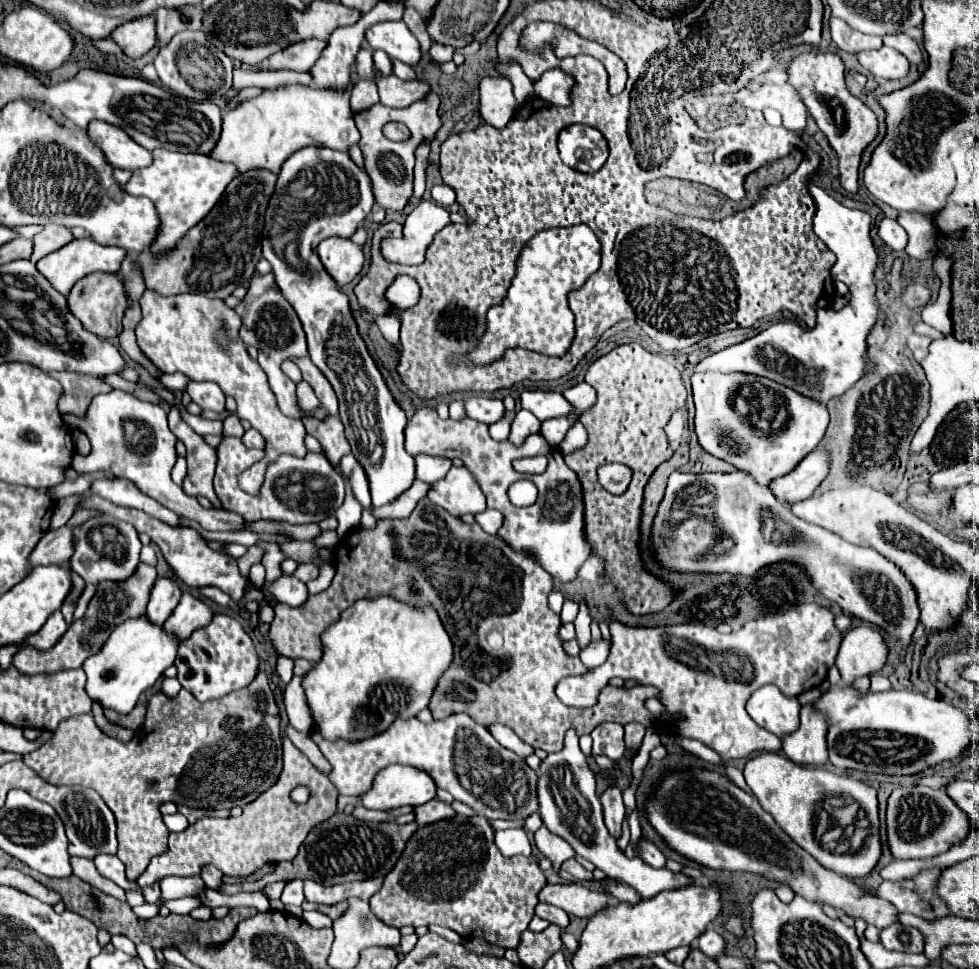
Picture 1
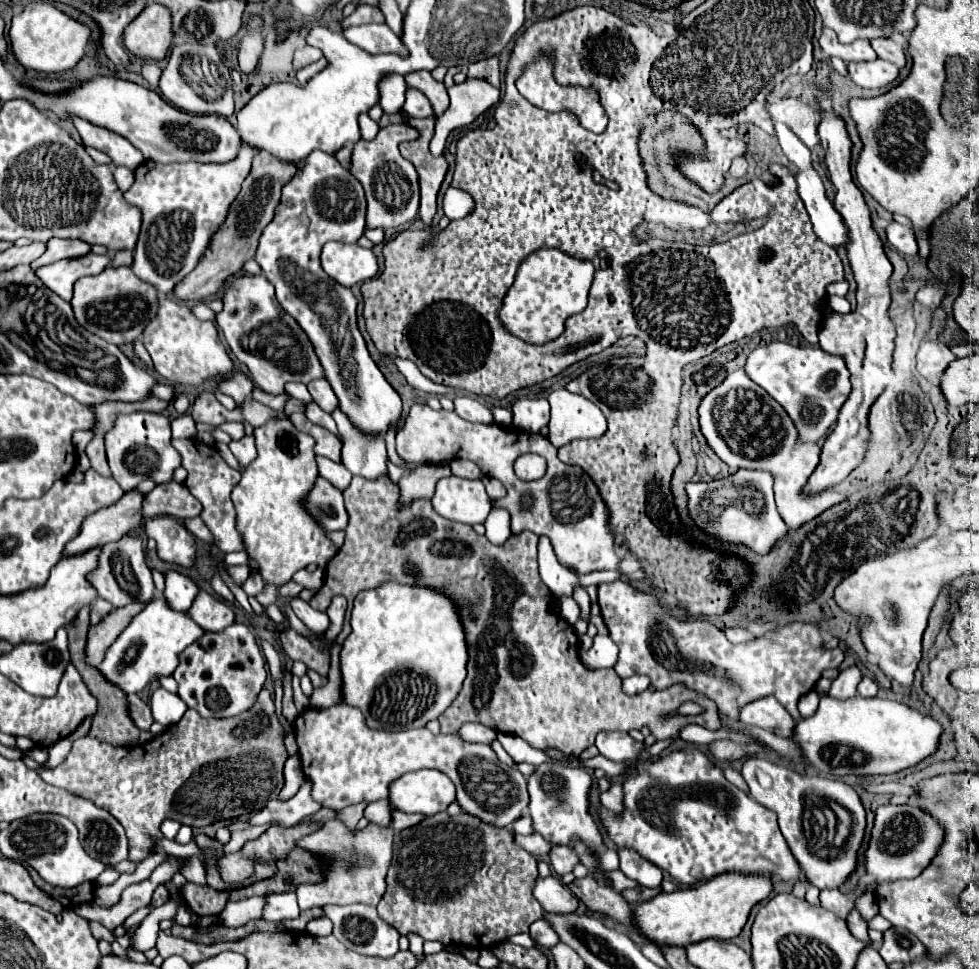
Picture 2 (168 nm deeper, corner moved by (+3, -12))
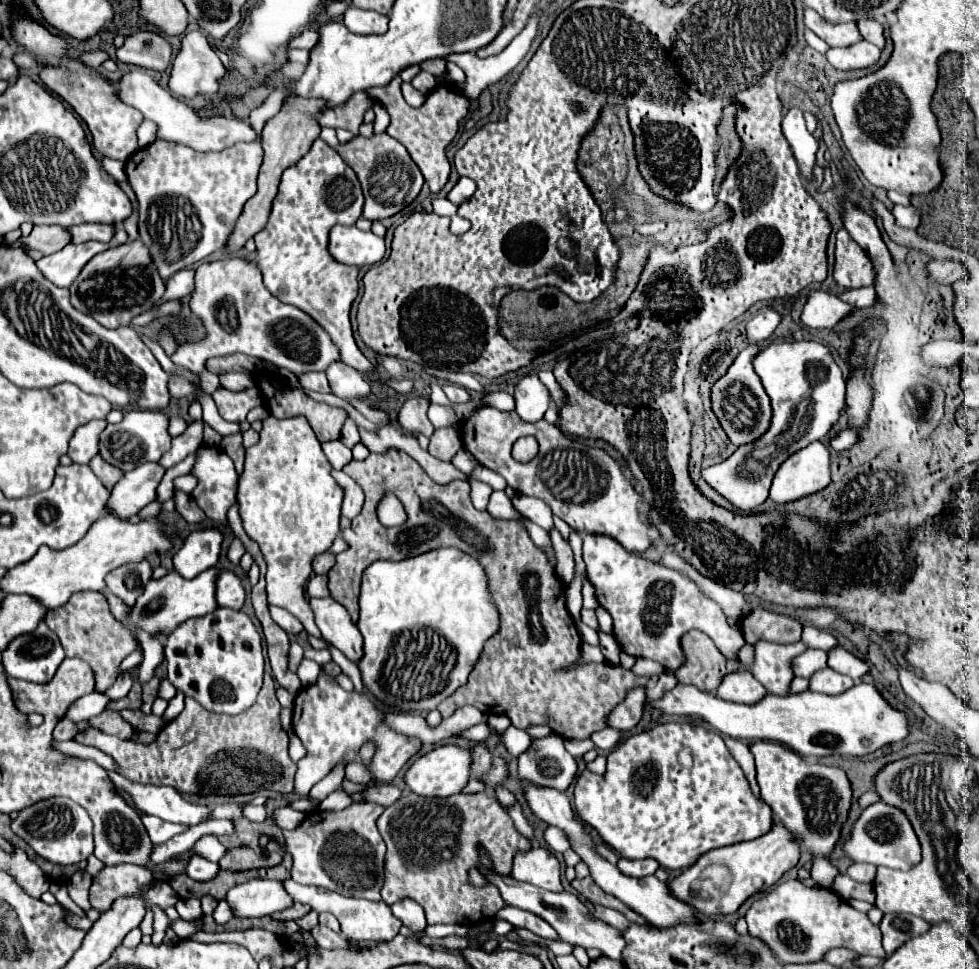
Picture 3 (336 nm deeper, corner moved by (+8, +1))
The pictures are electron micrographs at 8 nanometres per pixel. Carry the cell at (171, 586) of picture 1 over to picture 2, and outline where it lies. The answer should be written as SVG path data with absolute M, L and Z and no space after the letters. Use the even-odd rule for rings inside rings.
M179 572L165 574L163 598L169 602L169 606L173 606L177 610L189 610L197 592L199 592L199 588L187 576L183 576Z

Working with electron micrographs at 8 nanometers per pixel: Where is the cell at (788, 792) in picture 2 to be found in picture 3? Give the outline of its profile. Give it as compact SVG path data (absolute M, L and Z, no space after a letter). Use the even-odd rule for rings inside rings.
M754 741L750 751L756 759L756 779L762 791L762 799L772 807L774 819L784 823L792 835L798 837L800 845L808 847L816 857L810 871L812 879L820 887L830 887L840 871L828 861L828 853L834 849L840 837L840 829L848 817L852 799L846 773L840 767L808 763L796 751L774 741Z

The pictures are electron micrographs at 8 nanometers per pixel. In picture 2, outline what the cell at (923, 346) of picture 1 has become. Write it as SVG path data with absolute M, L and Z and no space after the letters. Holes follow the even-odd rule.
M927 340L917 352L917 372L927 380L937 380L951 360L955 360L955 356L943 342Z

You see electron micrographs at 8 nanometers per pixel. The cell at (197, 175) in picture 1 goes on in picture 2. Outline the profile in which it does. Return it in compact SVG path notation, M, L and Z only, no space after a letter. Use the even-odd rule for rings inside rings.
M245 146L233 162L225 164L159 164L147 160L135 170L135 182L125 192L125 200L143 212L143 226L131 266L137 278L157 286L159 294L168 295L173 286L197 266L211 234L225 220L229 204L249 174L255 154L257 150ZM181 214L187 214L185 222L181 222Z

